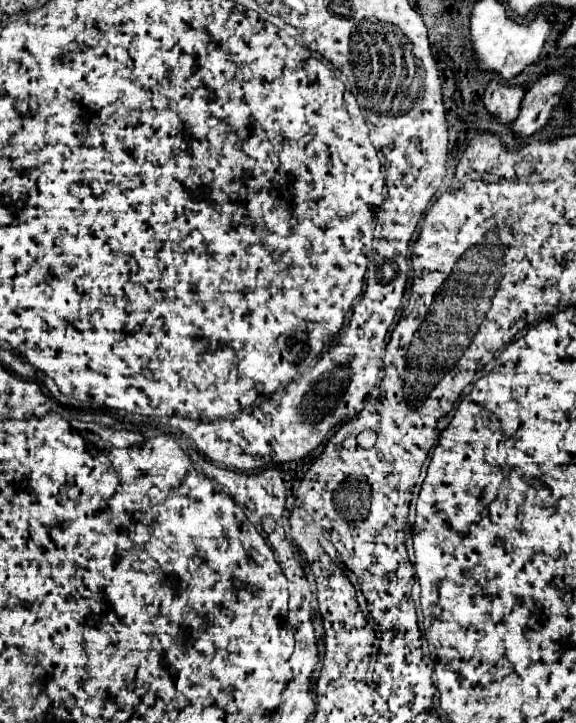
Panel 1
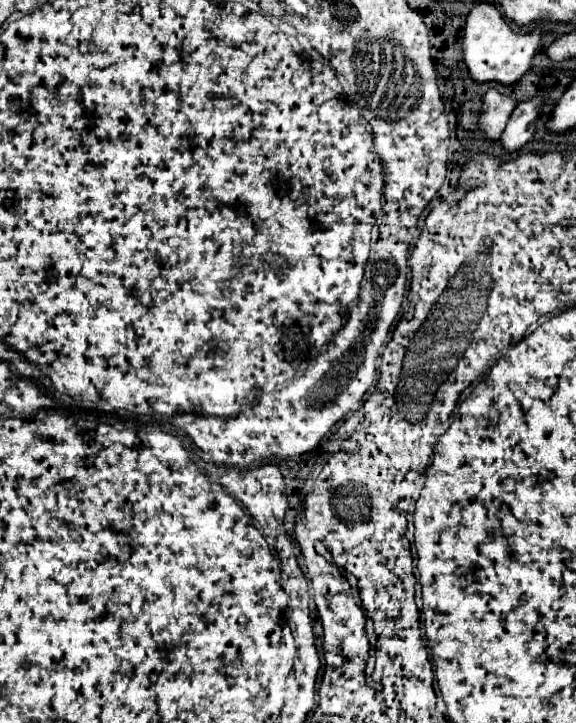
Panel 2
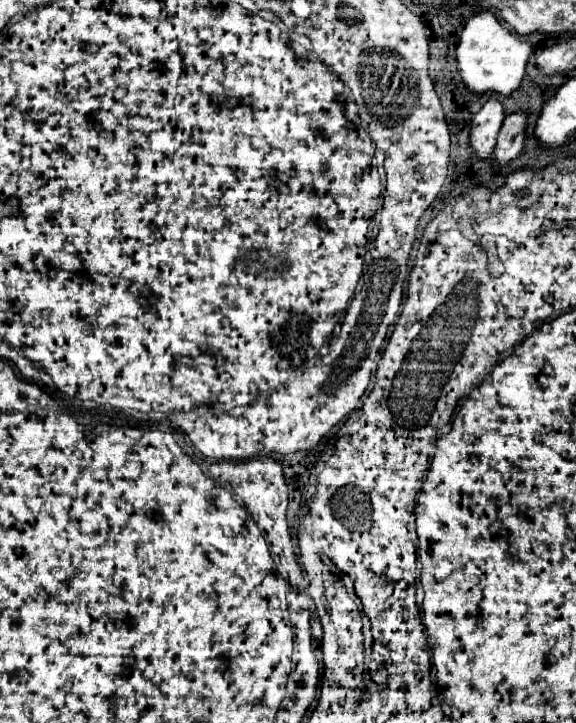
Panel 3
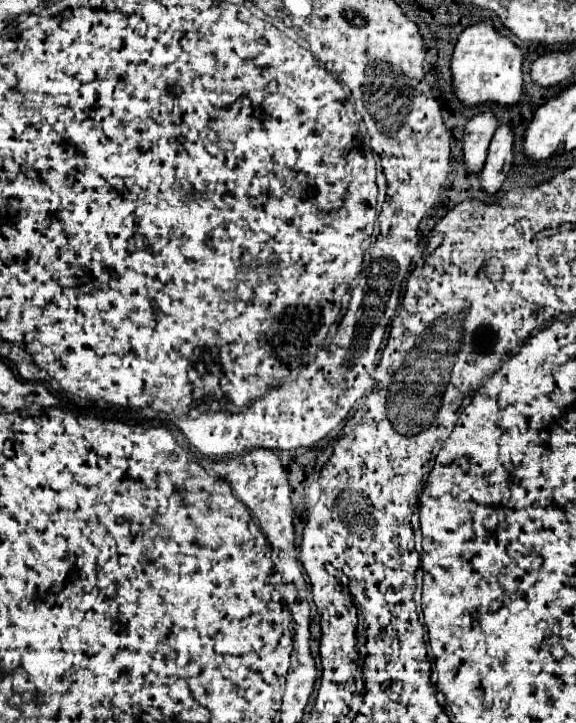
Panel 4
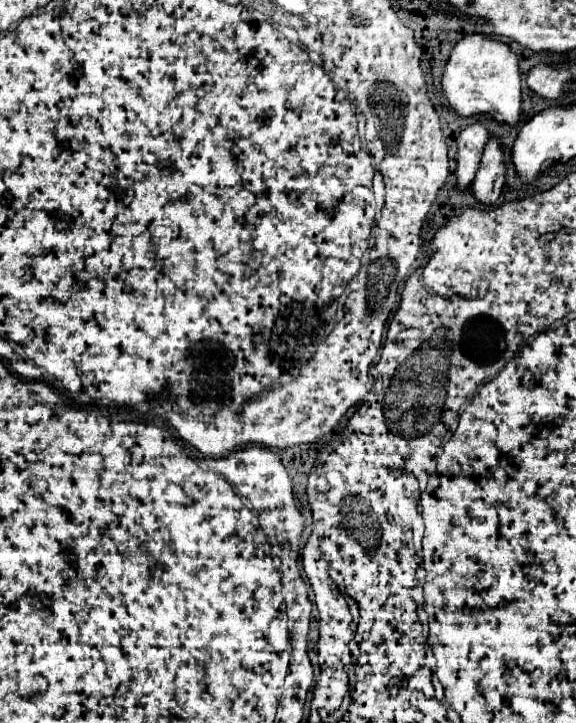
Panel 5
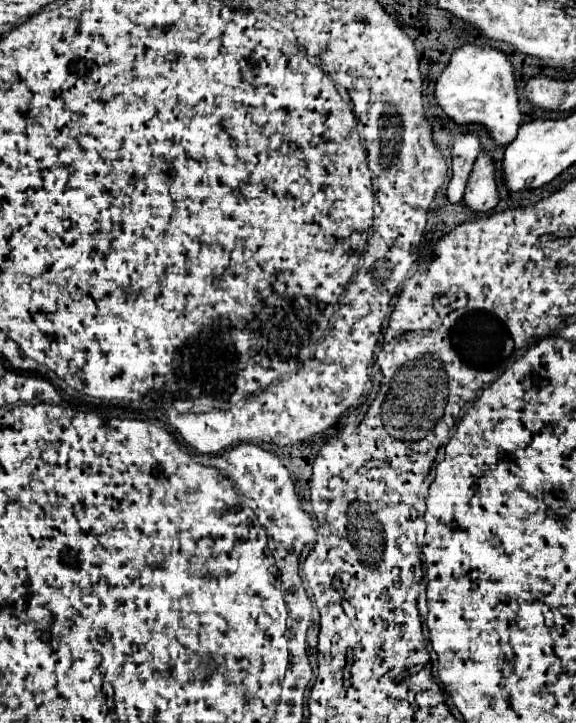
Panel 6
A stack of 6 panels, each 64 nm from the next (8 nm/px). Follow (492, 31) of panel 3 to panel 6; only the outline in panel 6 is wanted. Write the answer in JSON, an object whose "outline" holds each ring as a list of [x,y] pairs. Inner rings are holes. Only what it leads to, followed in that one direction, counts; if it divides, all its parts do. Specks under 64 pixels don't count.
{"outline":[[[460,46],[458,50],[454,50],[450,64],[440,74],[434,96],[442,106],[444,116],[452,118],[456,124],[482,124],[494,136],[498,146],[510,144],[516,138],[522,114],[514,66],[506,52],[492,46]]]}

